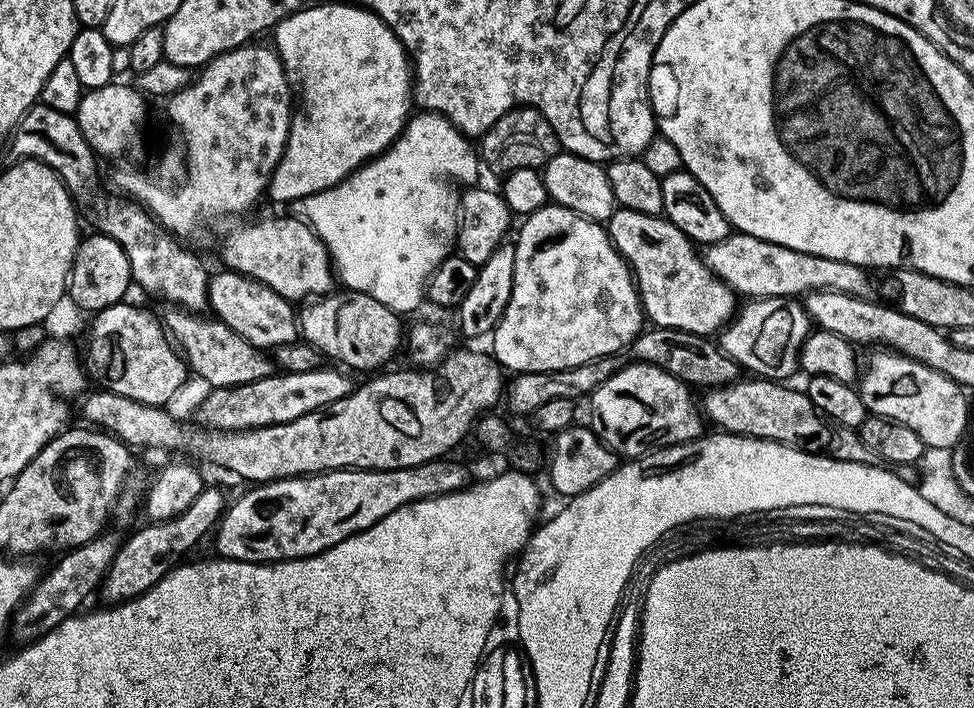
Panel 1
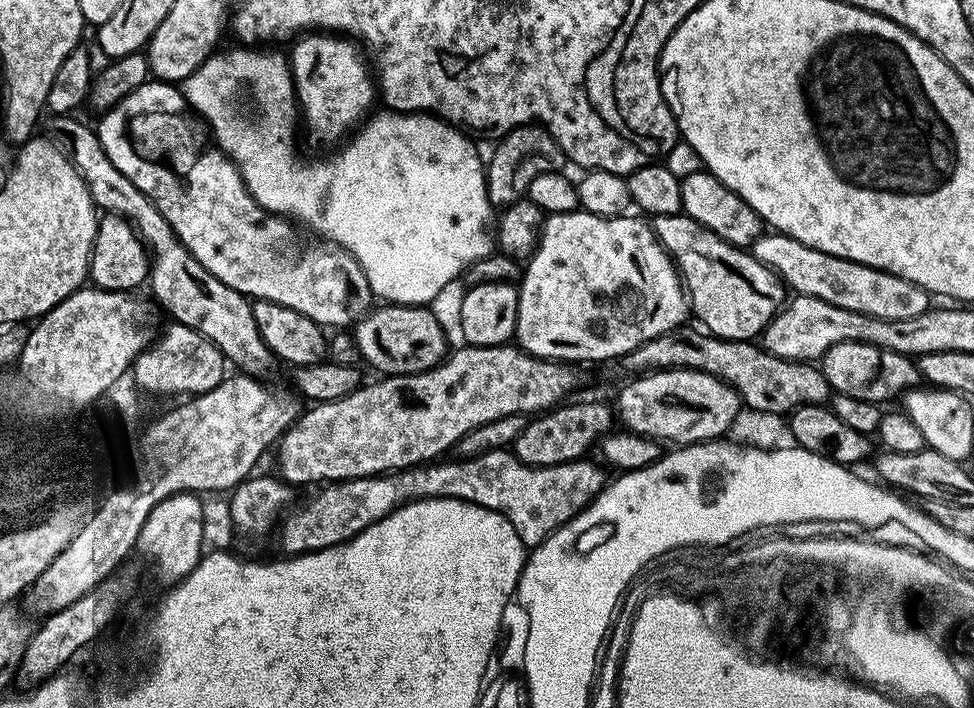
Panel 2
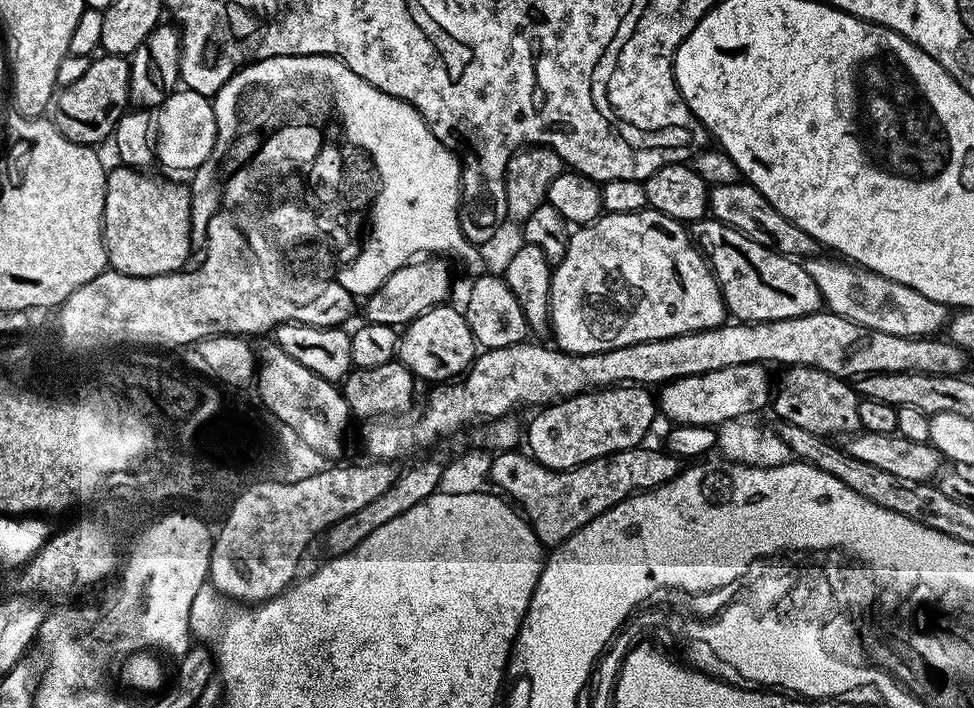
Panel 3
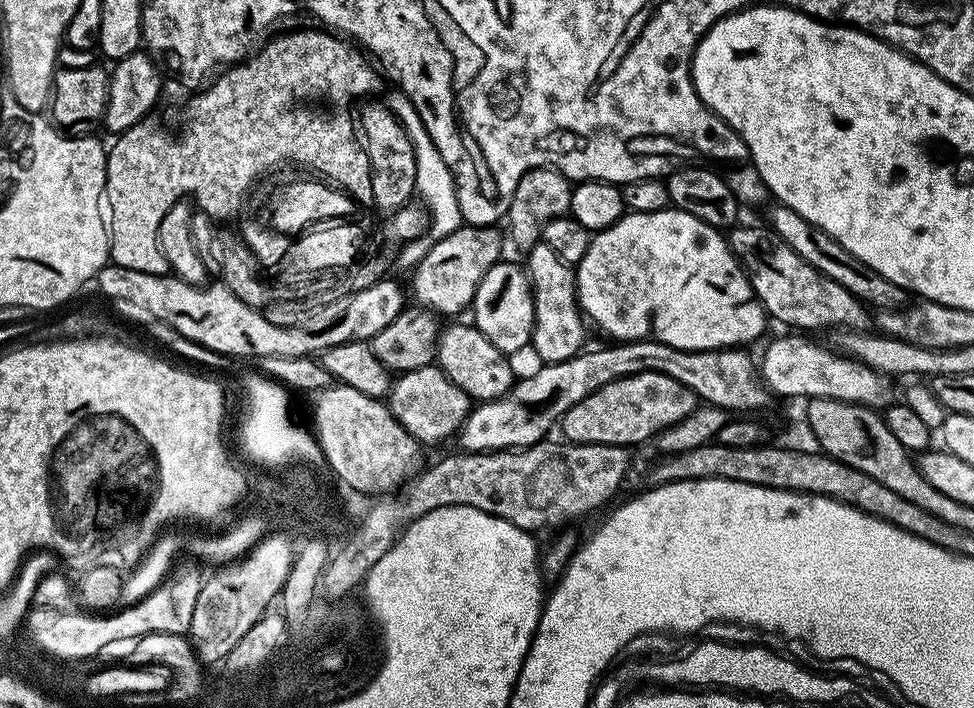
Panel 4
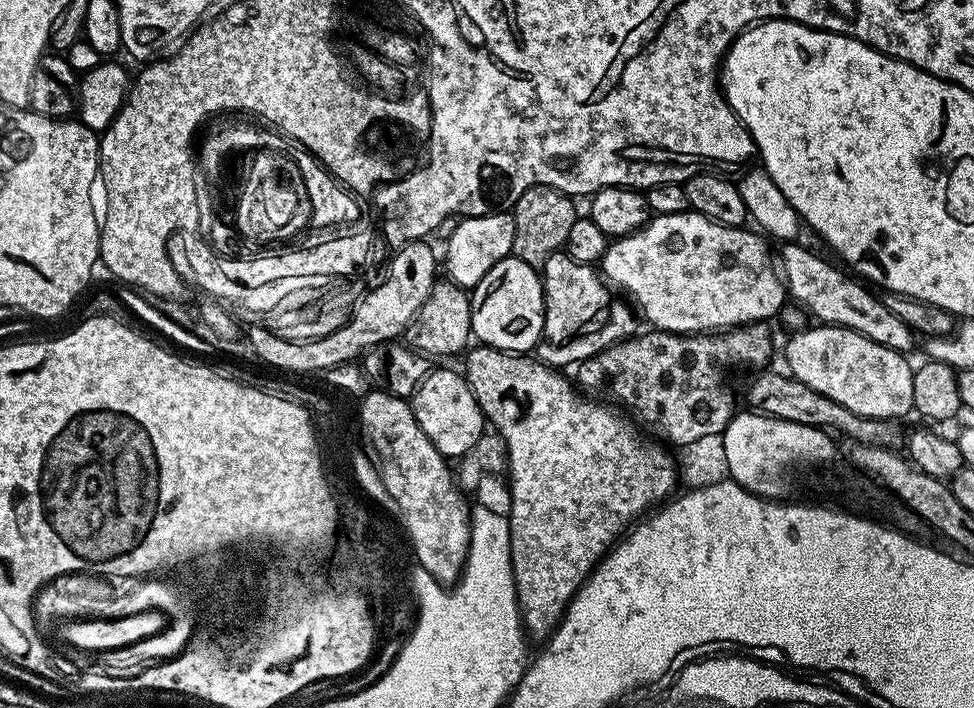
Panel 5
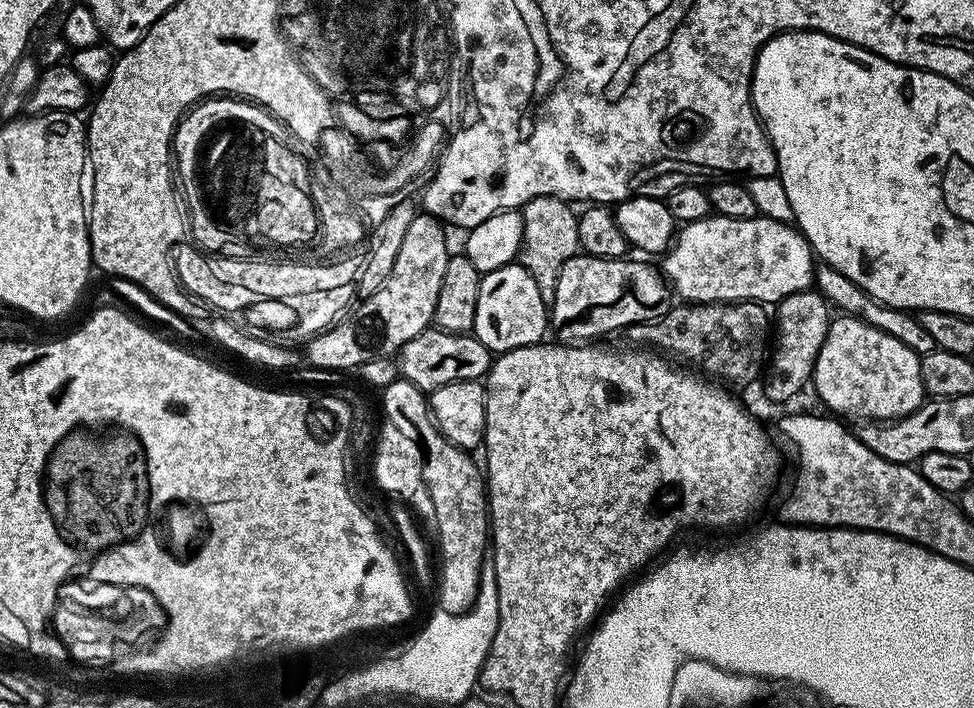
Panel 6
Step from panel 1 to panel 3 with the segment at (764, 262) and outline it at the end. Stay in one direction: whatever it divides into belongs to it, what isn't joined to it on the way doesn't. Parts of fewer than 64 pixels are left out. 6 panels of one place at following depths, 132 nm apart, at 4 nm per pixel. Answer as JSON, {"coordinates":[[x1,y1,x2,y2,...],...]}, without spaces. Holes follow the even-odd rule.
{"coordinates":[[809,259,806,267,810,278,814,278,814,284,818,286,820,299,827,311,850,318,850,322,870,326,870,330,882,330,882,334,935,337,945,331,950,319,949,305,934,302,934,298,926,298,926,294,918,294,918,290,902,282,894,282,882,274,853,266,843,259,820,259]]}

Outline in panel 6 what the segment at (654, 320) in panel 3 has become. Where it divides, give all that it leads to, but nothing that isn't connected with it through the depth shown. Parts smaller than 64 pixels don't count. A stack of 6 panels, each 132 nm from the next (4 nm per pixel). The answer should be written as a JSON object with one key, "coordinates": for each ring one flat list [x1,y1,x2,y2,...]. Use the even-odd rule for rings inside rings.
{"coordinates":[[709,214,705,220,683,225,677,231,668,251,663,253,662,260,664,260,664,264,662,263,664,279,668,281,673,293,681,301,690,304,735,304,738,300,755,300,757,304,775,306,780,300,786,298,787,295,811,289,814,284,814,263,812,264,814,253,808,239,804,237,804,233,797,230,792,224,783,224,782,222,771,220,759,214,754,218,742,218,741,220]]}

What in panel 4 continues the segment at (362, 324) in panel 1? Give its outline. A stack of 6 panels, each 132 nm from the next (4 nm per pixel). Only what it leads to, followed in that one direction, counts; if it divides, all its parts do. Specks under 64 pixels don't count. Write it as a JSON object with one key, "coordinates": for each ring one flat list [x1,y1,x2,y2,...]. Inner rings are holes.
{"coordinates":[[471,323,452,324,443,329,440,339,436,341,435,363,473,401,497,400,498,397,507,394,514,383,512,376,512,364,507,355,499,352]]}

